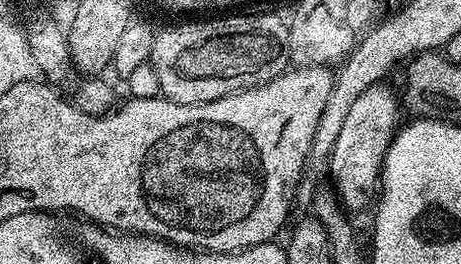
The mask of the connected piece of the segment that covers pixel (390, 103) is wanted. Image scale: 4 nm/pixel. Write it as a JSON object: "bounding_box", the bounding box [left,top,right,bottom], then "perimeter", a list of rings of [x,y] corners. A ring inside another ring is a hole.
{"bounding_box":[329,84,401,212],"perimeter":[[[378,84],[371,86],[357,100],[353,100],[349,113],[345,115],[345,124],[337,136],[337,144],[333,144],[333,152],[329,163],[330,185],[342,209],[347,212],[363,209],[367,201],[372,201],[379,185],[379,175],[383,167],[383,158],[395,132],[400,125],[399,110],[401,102],[398,97],[391,98],[391,90]]]}

